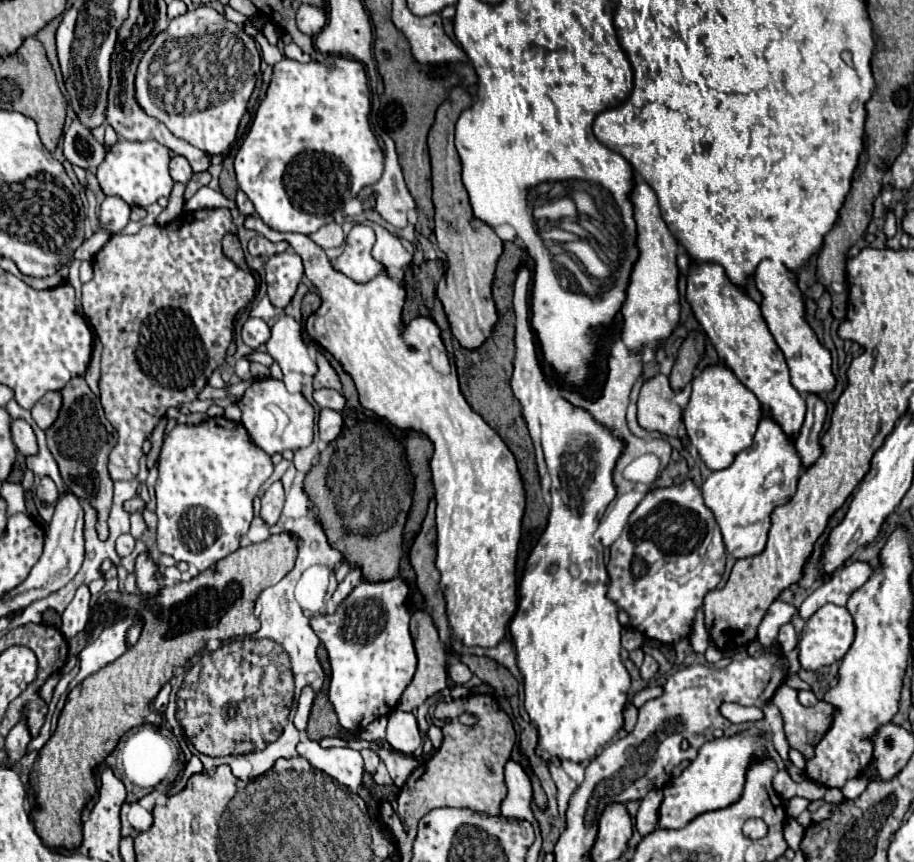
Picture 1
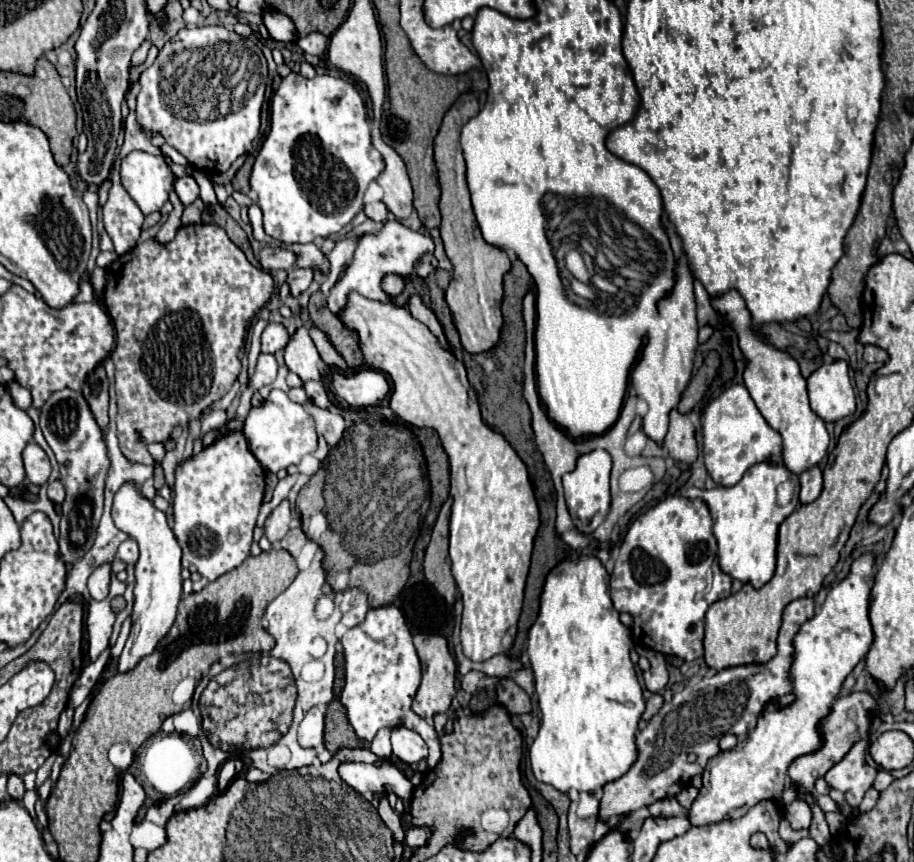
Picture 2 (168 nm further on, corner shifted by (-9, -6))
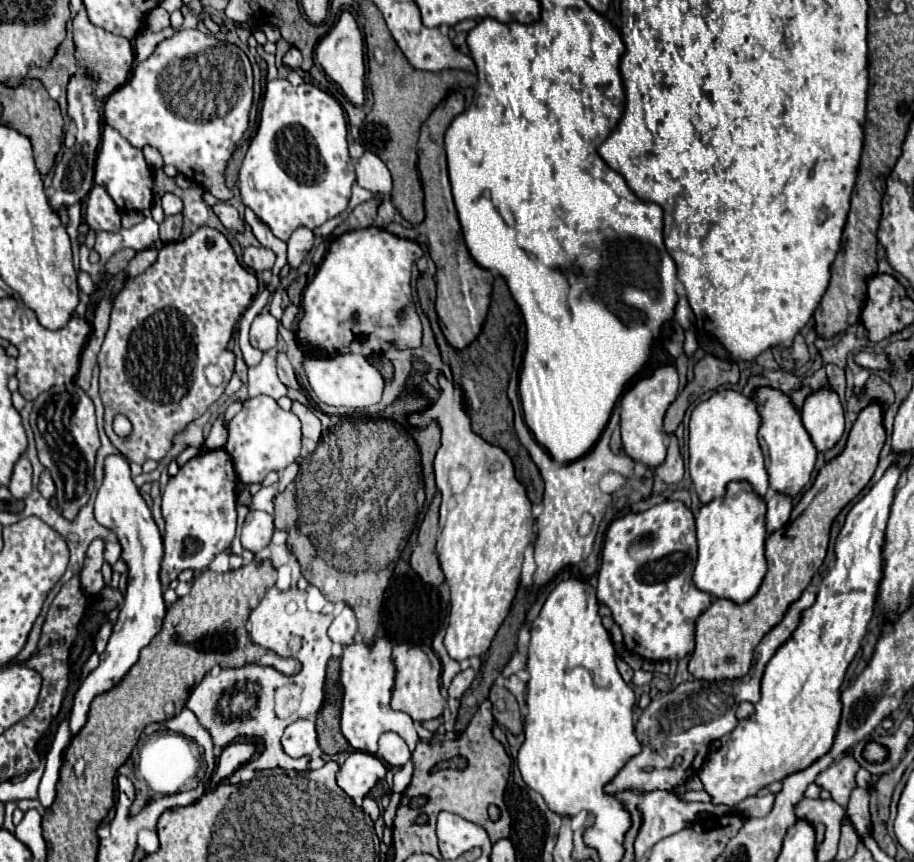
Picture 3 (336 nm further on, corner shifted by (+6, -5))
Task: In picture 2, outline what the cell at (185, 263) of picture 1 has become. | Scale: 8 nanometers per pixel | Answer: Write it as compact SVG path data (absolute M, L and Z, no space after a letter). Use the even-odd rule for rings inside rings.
M190 224L190 226L180 226L176 232L176 238L162 244L156 238L138 242L130 252L126 252L120 258L120 266L118 268L110 268L106 270L106 274L112 272L120 272L120 276L116 278L116 284L106 284L104 288L104 306L114 322L114 330L116 330L116 346L110 354L114 366L116 366L116 396L118 396L118 416L116 416L116 424L118 424L118 440L120 440L120 450L126 456L126 460L134 462L134 464L152 464L152 456L146 450L146 446L150 442L160 442L164 440L170 430L174 426L186 426L192 418L200 416L204 408L212 406L216 400L220 400L232 386L232 382L236 380L238 372L240 372L240 360L238 360L238 352L244 346L244 338L246 338L246 330L250 326L250 320L254 318L254 314L266 306L266 302L272 296L274 284L272 284L272 276L266 274L264 270L252 266L244 252L234 246L226 234L224 228L220 228L218 224Z

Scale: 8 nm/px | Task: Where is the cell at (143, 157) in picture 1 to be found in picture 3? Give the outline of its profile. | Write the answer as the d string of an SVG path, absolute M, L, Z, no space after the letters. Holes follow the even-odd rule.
M105 125L101 133L101 151L95 163L95 185L105 187L121 211L143 211L153 203L153 175L143 151L133 147L119 131Z

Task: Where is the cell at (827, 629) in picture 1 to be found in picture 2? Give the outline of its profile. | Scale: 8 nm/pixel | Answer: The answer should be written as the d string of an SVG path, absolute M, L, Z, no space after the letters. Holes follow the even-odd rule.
M866 552L852 564L850 576L828 592L820 614L800 626L794 638L796 652L790 668L794 692L798 696L796 702L778 712L764 712L746 740L708 760L702 774L700 794L688 810L692 826L734 820L748 814L748 810L760 800L780 800L790 762L822 746L818 724L830 712L844 678L866 656L872 644L872 626L868 620L870 584L866 582L866 576L872 572L874 556Z

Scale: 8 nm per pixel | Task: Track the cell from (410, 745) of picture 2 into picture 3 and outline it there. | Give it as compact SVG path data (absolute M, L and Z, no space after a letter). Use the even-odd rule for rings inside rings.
M385 733L379 739L377 757L387 761L387 765L391 767L403 767L411 759L411 751L397 733Z

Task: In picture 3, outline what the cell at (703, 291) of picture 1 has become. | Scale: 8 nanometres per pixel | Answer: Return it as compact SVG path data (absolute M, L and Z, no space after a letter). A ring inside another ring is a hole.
M765 387L765 389L759 389L755 401L763 417L763 425L759 431L759 445L763 449L765 469L769 473L769 487L777 493L783 493L795 499L811 479L811 473L817 461L817 449L809 439L809 433L805 431L795 405L785 393Z

